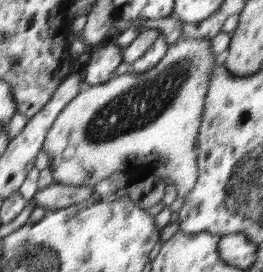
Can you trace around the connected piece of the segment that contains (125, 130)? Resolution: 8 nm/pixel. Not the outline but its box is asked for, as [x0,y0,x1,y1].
[41,37,228,197]

